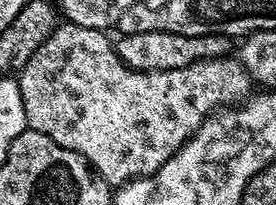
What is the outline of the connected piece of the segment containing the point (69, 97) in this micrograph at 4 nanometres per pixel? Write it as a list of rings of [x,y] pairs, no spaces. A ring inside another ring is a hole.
[[[60,23],[55,26],[49,35],[49,39],[45,39],[45,43],[41,43],[41,47],[37,47],[37,51],[33,51],[29,63],[25,63],[25,67],[19,70],[17,80],[21,87],[21,103],[25,103],[27,128],[33,131],[41,131],[41,135],[49,135],[49,139],[53,139],[53,143],[61,143],[61,147],[81,155],[97,176],[112,187],[124,185],[126,181],[131,181],[135,177],[154,175],[190,137],[195,135],[208,117],[224,107],[231,107],[242,102],[252,92],[253,80],[247,73],[246,67],[234,56],[214,57],[208,61],[198,61],[189,67],[177,67],[173,71],[137,71],[129,68],[121,60],[117,55],[112,38],[109,39],[107,36],[108,34],[102,29],[90,29],[89,27],[77,27],[70,23]]]

